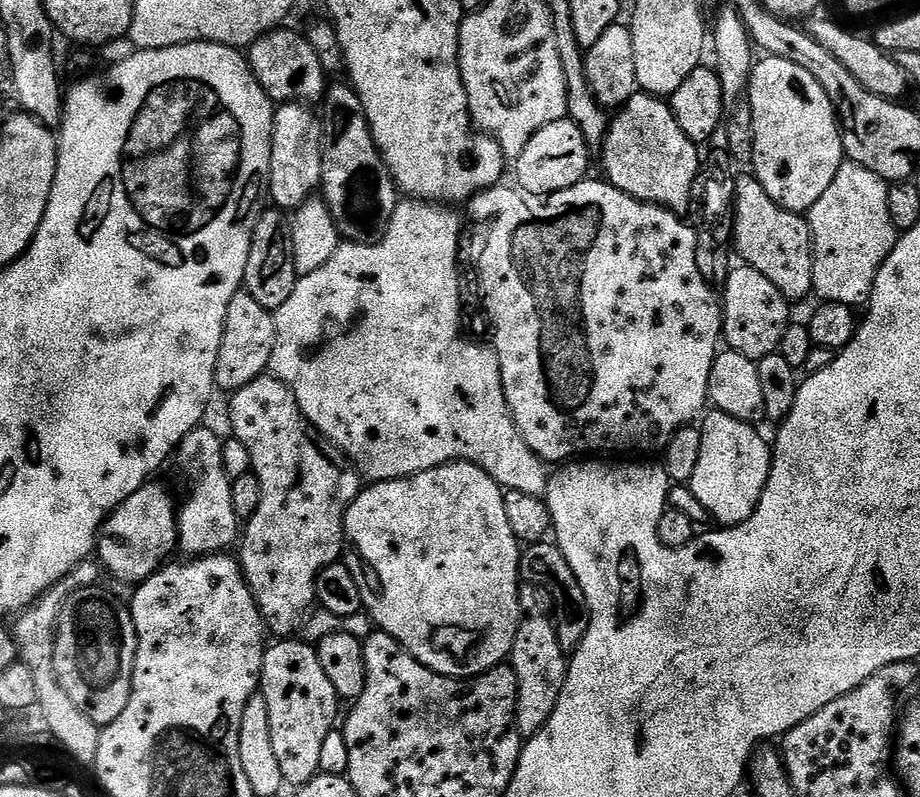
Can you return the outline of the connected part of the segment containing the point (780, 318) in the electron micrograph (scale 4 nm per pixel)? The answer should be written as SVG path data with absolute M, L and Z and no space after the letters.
M739 266L724 280L724 296L722 292L722 340L731 351L741 352L744 356L759 358L769 356L777 351L782 339L781 333L775 330L779 324L787 325L789 301L783 294L758 274L758 270L747 266Z

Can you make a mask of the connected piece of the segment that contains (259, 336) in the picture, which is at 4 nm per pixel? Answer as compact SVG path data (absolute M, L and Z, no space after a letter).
M246 291L232 295L224 315L224 333L220 339L220 349L216 351L214 384L217 389L241 388L255 376L261 375L266 368L265 352L272 343L274 335L274 316L269 309L258 306Z

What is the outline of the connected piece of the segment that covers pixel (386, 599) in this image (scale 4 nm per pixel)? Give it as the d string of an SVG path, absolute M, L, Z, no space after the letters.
M463 462L443 464L400 480L372 482L367 487L368 489L358 493L353 498L352 505L342 512L342 536L348 539L349 556L346 557L346 563L356 579L363 611L371 617L372 624L379 631L394 638L405 652L410 653L418 662L422 662L422 666L444 676L463 677L467 673L464 671L472 664L472 655L482 651L484 643L495 642L495 632L502 631L504 623L508 620L508 607L511 604L515 605L518 600L516 574L522 548L510 530L510 522L506 522L505 489L496 484L494 478L490 478L490 474L486 474L478 466Z

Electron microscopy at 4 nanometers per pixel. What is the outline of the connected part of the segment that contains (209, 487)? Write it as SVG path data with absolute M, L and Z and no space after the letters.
M197 426L184 435L184 440L178 445L178 456L188 467L192 475L192 489L179 505L176 514L176 534L178 548L189 557L195 558L207 554L220 554L238 540L238 513L232 504L232 486L230 477L224 473L222 462L222 440L216 437L205 426Z

